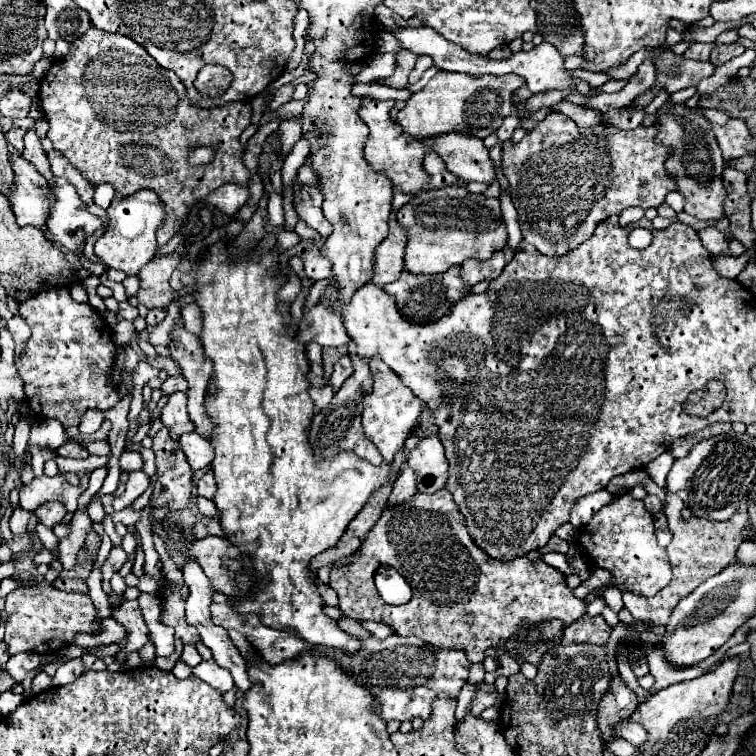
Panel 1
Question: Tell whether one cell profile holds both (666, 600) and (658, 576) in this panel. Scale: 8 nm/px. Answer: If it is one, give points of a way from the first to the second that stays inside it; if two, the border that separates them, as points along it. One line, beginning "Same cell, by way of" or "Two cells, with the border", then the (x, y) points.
Two cells, with the border (636, 595), (645, 597), (655, 596), (655, 593), (660, 592), (662, 588), (665, 588), (671, 582), (673, 572), (671, 571), (671, 564), (666, 550)

